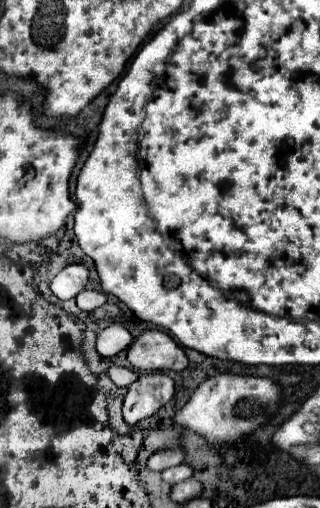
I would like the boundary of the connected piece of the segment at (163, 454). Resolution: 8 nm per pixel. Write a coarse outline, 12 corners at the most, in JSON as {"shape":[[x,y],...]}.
{"shape":[[180,448],[160,450],[148,458],[148,470],[164,472],[184,462]]}

